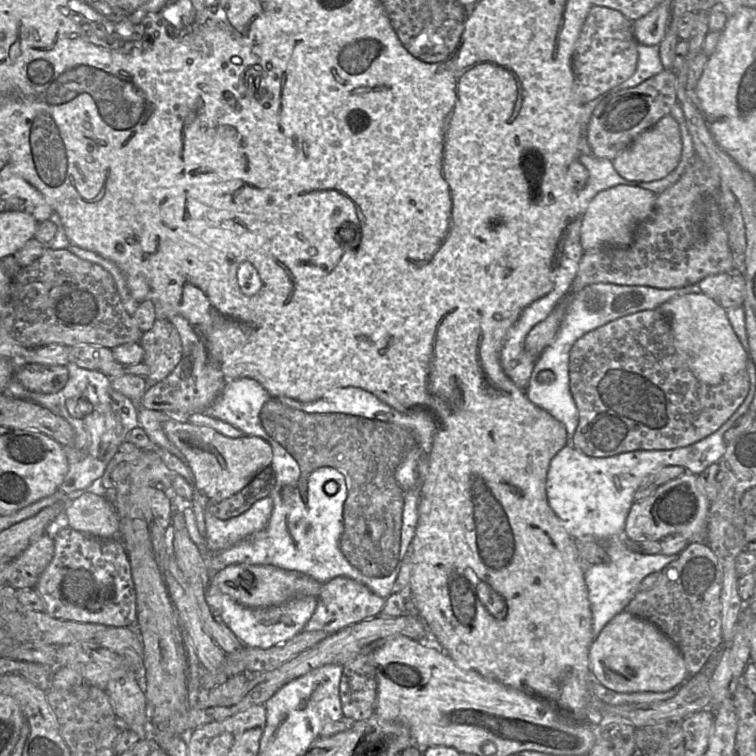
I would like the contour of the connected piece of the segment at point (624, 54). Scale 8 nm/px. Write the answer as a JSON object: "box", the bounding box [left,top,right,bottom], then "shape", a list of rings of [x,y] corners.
{"box":[573,5,638,105],"shape":[[[595,5],[590,9],[573,55],[574,93],[580,105],[595,100],[634,73],[638,61],[638,42],[632,23],[617,10]]]}

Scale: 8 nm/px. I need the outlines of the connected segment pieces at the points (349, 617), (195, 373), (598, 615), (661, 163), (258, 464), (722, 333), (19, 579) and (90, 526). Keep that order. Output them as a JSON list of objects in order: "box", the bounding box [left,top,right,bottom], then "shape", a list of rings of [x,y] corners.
[{"box":[304,576,386,634],"shape":[[[344,576],[334,577],[322,585],[315,611],[304,630],[334,634],[348,625],[379,615],[385,602],[386,598],[377,595],[369,587],[354,579]]]},{"box":[137,316,224,414],"shape":[[[182,316],[169,319],[177,329],[182,342],[182,357],[175,369],[162,381],[147,387],[137,403],[140,408],[173,411],[184,414],[203,413],[210,407],[224,384],[222,373],[209,362],[205,349],[191,324]]]},{"box":[584,537,678,641],"shape":[[[614,537],[602,542],[608,542],[604,547],[607,562],[585,566],[584,572],[592,614],[592,641],[615,615],[625,610],[647,575],[660,572],[678,557],[678,555],[667,556],[662,553],[646,555],[633,552],[626,546],[624,537]]]},{"box":[613,115,682,182],"shape":[[[666,115],[640,133],[613,160],[617,173],[629,181],[651,182],[667,176],[678,165],[682,152],[682,136],[675,118]]]},{"box":[163,419,272,501],"shape":[[[168,419],[163,424],[167,438],[180,450],[194,477],[194,488],[209,501],[220,501],[242,490],[264,468],[272,464],[271,445],[257,436],[231,438],[211,427]]]},{"box":[658,293,750,385],"shape":[[[690,293],[669,299],[658,308],[670,320],[674,346],[694,376],[708,385],[718,385],[746,369],[750,361],[727,317],[727,309],[703,293]]]},{"box":[7,534,54,590],"shape":[[[43,534],[11,561],[7,584],[15,590],[35,588],[54,555],[54,538]]]},{"box":[64,493,119,537],"shape":[[[82,493],[64,501],[67,526],[84,534],[119,537],[119,517],[111,502],[93,493]]]}]

